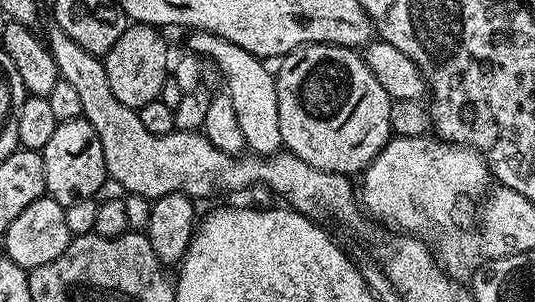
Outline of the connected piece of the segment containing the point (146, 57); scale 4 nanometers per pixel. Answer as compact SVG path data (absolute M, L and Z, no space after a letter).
M130 22L123 37L119 37L119 41L115 41L115 45L111 45L111 49L103 56L107 81L111 93L115 93L115 101L140 109L160 100L163 85L171 75L169 47L161 35L164 34L149 23Z

